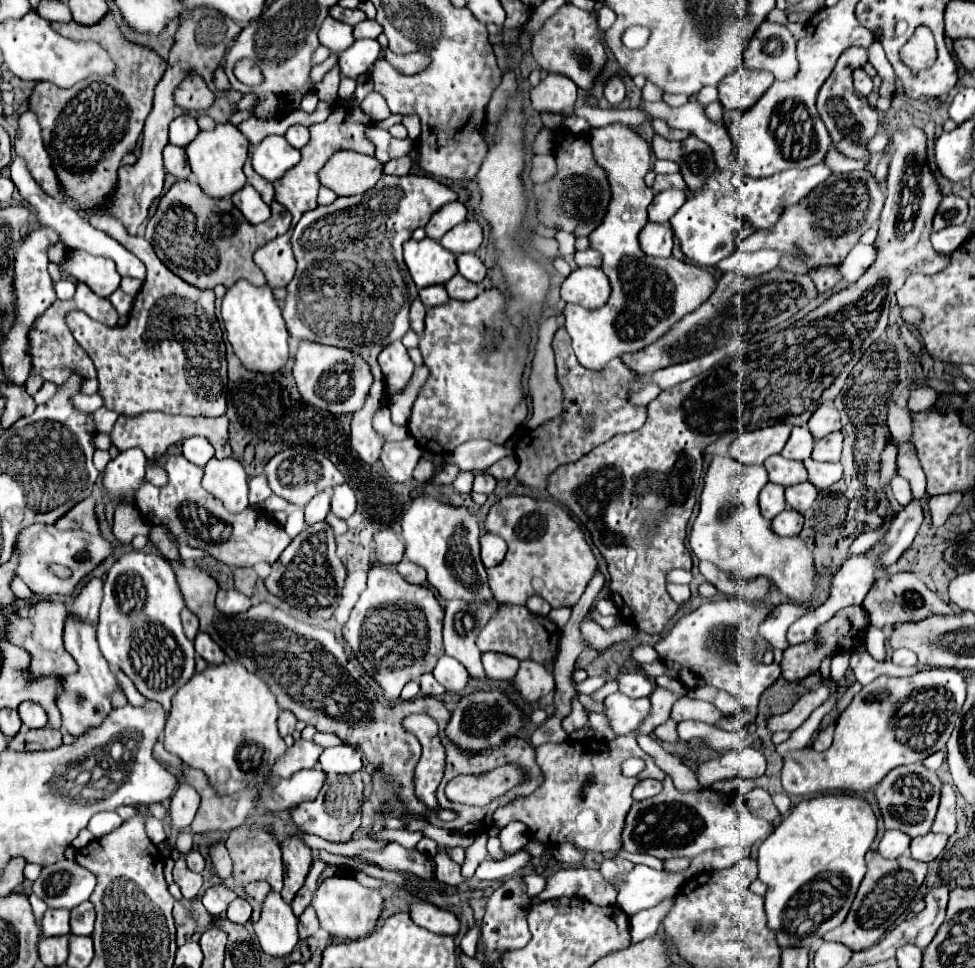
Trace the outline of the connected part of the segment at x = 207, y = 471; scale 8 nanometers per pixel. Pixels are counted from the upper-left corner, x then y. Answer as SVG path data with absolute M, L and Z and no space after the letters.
M212 458L204 468L202 486L230 512L242 512L248 506L246 472L244 466L234 458Z

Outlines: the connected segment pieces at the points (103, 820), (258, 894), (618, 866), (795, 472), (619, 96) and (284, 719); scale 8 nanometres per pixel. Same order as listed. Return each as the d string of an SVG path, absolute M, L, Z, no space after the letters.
M102 812L102 814L96 814L96 816L90 820L88 830L90 830L96 838L100 838L100 836L106 836L106 834L110 834L112 830L116 830L122 822L124 822L124 820L122 820L116 812Z
M252 882L252 884L248 884L246 886L246 896L250 896L250 898L254 898L258 904L262 904L264 902L264 898L266 898L266 894L270 892L272 888L270 888L270 884L268 882Z
M610 856L610 858L606 858L604 862L602 862L602 866L600 866L600 872L602 872L602 876L614 886L614 878L616 876L620 876L620 874L626 874L626 872L630 872L634 868L634 864L632 862L628 862L628 860L624 860L624 858L620 858L620 856Z
M780 454L776 456L770 456L766 462L764 462L768 474L770 474L770 482L774 484L780 484L780 486L794 486L794 484L800 484L800 482L806 482L806 468L802 462L794 462L794 460L788 460L788 458L782 458Z
M616 74L612 76L606 86L604 86L604 98L612 104L612 106L618 106L622 100L624 100L624 82L622 82L622 76Z
M282 710L280 712L280 718L278 718L278 730L280 730L280 736L288 736L294 732L294 726L296 726L296 716L290 712L290 710Z

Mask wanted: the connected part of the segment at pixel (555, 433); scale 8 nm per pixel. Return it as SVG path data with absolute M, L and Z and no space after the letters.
M564 328L554 334L552 348L556 354L558 382L564 390L562 412L538 428L528 430L526 436L522 434L514 446L514 454L520 464L516 480L536 490L546 490L546 480L558 466L576 462L596 446L608 442L612 436L634 432L646 422L646 406L636 406L630 402L630 396L634 394L630 390L630 382L636 380L636 372L630 370L620 358L608 362L604 370L584 368L576 360L570 346L570 334Z

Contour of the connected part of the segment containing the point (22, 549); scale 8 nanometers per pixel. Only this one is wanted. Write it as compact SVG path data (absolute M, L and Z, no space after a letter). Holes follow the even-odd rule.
M32 524L24 528L18 538L14 548L18 550L18 566L16 566L16 576L22 578L28 588L44 598L60 598L68 596L76 584L80 582L82 576L92 572L106 556L112 552L112 544L104 540L100 534L86 534L84 530L56 530L52 524ZM52 564L60 564L70 568L72 576L70 578L58 578L50 570Z

